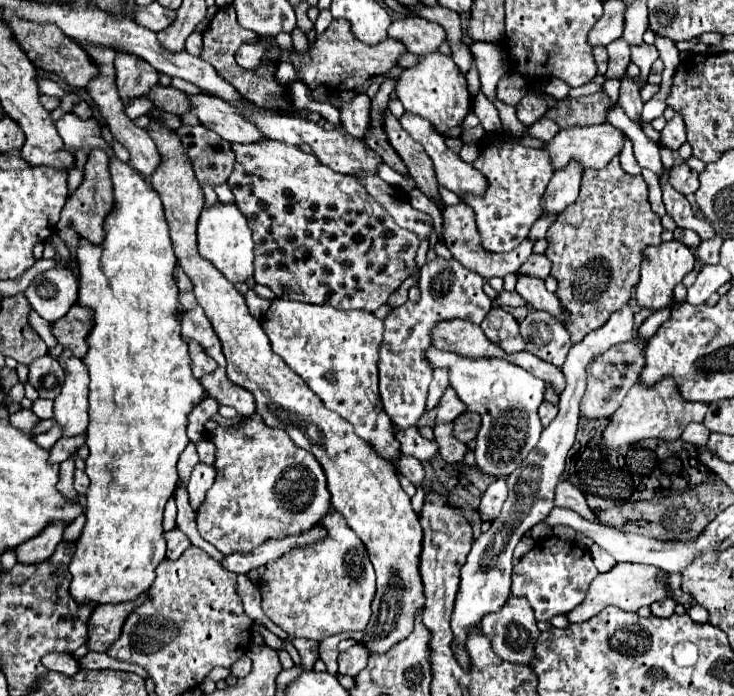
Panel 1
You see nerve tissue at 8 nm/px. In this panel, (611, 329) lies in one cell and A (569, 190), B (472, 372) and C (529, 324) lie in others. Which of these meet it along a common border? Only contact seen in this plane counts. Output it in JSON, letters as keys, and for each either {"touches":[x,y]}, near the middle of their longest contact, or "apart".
{"A":"apart","B":{"touches":[526,455]},"C":{"touches":[566,355]}}

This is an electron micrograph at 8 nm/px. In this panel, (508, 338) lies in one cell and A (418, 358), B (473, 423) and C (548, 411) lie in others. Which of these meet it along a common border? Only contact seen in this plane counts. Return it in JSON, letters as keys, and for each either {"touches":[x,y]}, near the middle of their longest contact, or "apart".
{"A":{"touches":[487,314]},"B":"apart","C":"apart"}

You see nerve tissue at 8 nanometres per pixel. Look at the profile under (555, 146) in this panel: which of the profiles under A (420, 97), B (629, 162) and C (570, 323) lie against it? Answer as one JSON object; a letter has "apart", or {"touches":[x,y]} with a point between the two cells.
{"A":"apart","B":{"touches":[623,145]},"C":{"touches":[602,167]}}

